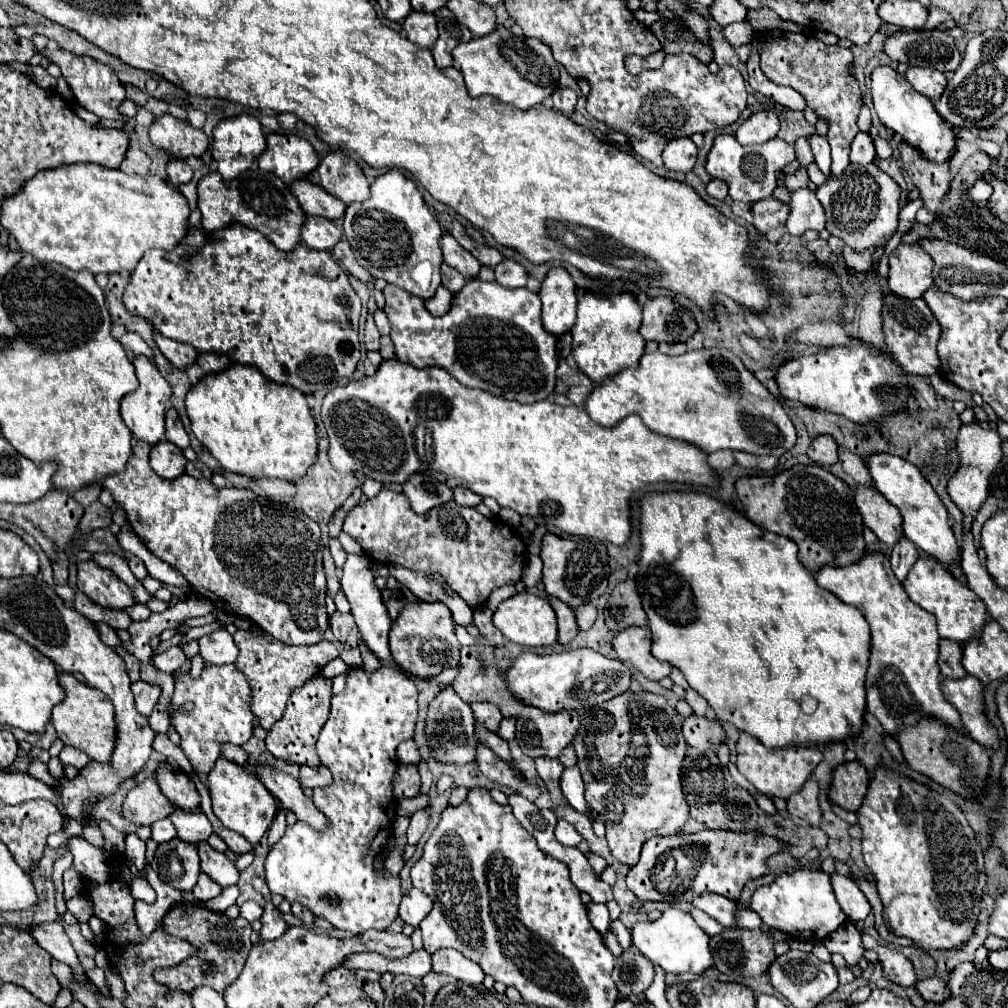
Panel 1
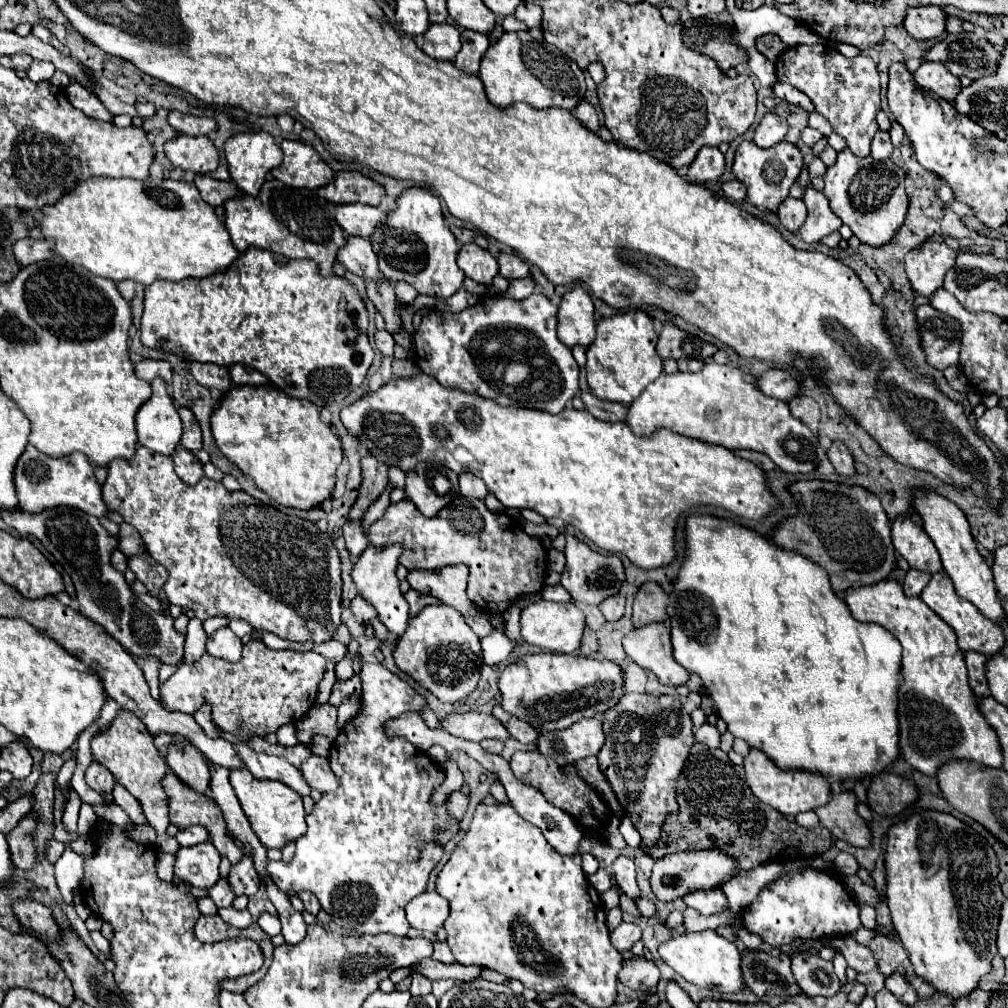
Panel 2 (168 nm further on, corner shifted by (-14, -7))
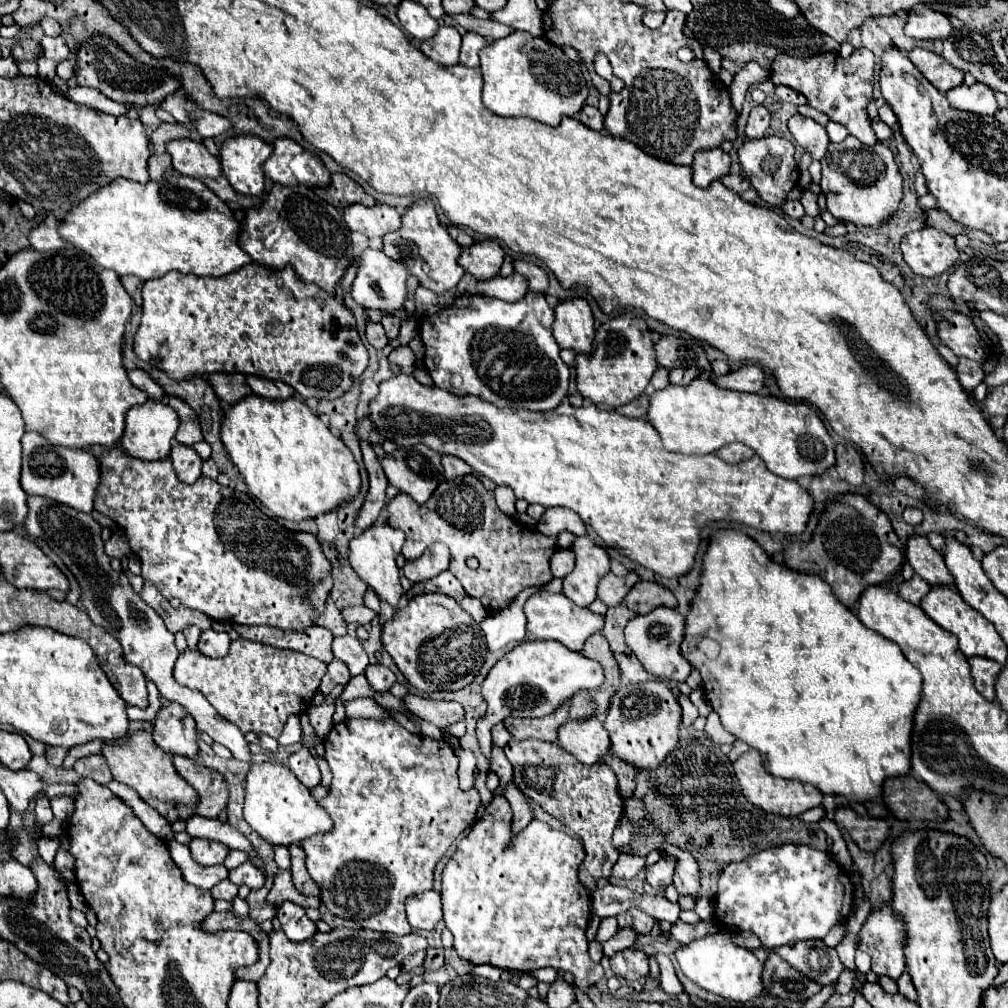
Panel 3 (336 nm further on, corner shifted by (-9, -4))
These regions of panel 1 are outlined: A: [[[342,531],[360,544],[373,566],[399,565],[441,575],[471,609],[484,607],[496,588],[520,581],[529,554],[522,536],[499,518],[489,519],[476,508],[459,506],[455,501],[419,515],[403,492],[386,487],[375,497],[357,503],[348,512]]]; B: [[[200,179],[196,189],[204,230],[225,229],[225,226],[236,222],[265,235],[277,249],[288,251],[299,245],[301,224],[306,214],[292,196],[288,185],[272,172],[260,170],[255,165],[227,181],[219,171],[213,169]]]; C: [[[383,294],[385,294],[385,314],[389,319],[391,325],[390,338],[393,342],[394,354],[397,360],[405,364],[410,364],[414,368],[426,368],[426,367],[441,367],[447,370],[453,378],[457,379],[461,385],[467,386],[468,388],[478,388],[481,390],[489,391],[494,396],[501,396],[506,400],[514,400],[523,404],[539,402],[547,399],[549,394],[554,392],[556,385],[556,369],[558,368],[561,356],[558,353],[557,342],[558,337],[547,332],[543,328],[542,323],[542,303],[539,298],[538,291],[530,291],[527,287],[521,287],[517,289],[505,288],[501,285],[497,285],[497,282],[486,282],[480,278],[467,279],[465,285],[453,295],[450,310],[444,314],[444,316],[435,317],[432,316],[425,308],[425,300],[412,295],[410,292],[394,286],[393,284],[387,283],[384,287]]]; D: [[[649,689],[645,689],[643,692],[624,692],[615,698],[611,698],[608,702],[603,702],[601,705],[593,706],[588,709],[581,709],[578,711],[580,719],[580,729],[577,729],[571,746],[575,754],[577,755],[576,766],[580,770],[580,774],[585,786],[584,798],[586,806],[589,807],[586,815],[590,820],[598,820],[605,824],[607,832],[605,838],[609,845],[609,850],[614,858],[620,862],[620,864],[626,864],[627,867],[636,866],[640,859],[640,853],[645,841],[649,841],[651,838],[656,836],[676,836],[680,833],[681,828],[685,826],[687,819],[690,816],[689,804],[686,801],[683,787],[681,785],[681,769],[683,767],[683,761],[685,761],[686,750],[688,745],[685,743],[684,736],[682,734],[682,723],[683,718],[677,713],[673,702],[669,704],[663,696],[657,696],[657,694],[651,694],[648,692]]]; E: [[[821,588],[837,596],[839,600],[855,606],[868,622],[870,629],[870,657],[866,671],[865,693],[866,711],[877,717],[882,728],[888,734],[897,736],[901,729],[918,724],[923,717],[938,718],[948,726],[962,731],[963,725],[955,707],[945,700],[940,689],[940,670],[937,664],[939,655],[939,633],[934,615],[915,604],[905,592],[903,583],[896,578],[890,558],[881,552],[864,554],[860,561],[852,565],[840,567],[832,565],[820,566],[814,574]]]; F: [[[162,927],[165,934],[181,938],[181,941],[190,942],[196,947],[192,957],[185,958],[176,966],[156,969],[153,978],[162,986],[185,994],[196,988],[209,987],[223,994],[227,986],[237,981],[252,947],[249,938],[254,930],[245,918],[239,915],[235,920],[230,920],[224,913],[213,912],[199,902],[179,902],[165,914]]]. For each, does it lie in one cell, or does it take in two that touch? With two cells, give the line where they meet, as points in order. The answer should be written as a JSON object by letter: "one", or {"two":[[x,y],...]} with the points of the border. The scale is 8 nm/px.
{"A":"one","B":"one","C":"one","D":"one","E":"one","F":"one"}

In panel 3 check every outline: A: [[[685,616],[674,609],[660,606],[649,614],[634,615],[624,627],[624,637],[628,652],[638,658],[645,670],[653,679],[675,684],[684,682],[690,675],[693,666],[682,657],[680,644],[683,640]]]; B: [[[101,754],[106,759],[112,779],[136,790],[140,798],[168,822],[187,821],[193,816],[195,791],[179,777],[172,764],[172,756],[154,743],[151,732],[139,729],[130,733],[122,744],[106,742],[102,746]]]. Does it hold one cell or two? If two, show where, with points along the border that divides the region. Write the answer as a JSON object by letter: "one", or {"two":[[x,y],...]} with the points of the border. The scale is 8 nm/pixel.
{"A":"one","B":"one"}

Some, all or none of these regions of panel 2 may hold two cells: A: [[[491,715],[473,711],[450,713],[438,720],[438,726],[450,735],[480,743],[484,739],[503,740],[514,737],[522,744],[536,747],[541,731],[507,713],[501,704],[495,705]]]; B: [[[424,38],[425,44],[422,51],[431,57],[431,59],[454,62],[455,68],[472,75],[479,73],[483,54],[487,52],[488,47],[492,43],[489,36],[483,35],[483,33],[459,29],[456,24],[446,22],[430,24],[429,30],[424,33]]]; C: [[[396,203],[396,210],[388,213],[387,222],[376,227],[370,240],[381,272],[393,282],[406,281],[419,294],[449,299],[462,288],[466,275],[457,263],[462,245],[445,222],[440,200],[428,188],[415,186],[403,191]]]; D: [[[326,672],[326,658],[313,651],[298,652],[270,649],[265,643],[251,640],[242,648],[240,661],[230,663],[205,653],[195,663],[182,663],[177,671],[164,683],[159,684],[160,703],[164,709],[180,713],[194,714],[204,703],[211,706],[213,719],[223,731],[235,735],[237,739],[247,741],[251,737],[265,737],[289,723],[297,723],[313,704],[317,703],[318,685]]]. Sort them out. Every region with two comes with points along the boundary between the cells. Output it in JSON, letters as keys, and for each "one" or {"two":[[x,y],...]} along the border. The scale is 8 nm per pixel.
{"A":{"two":[[491,714],[502,724],[510,736]]},"B":{"two":[[461,29],[461,45],[454,56],[454,62]]},"C":"one","D":"one"}

